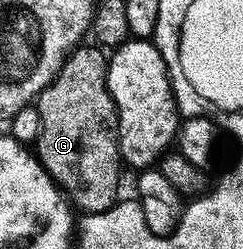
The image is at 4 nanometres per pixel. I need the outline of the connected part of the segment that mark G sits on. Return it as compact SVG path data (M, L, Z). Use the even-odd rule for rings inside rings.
M79 46L36 101L40 134L36 155L44 170L79 213L103 212L119 199L118 108L108 90L108 56L101 47Z

